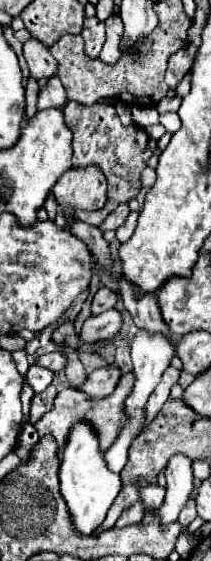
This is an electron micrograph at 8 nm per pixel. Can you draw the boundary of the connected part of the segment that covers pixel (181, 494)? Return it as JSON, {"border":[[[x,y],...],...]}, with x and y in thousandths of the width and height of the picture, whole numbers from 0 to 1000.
{"border":[[[839,807],[810,815],[782,836],[791,850],[791,882],[773,900],[754,904],[763,914],[763,932],[791,936],[810,929],[839,929],[848,911],[896,889],[896,879],[915,872],[915,840],[905,840],[905,818],[886,811]]]}

